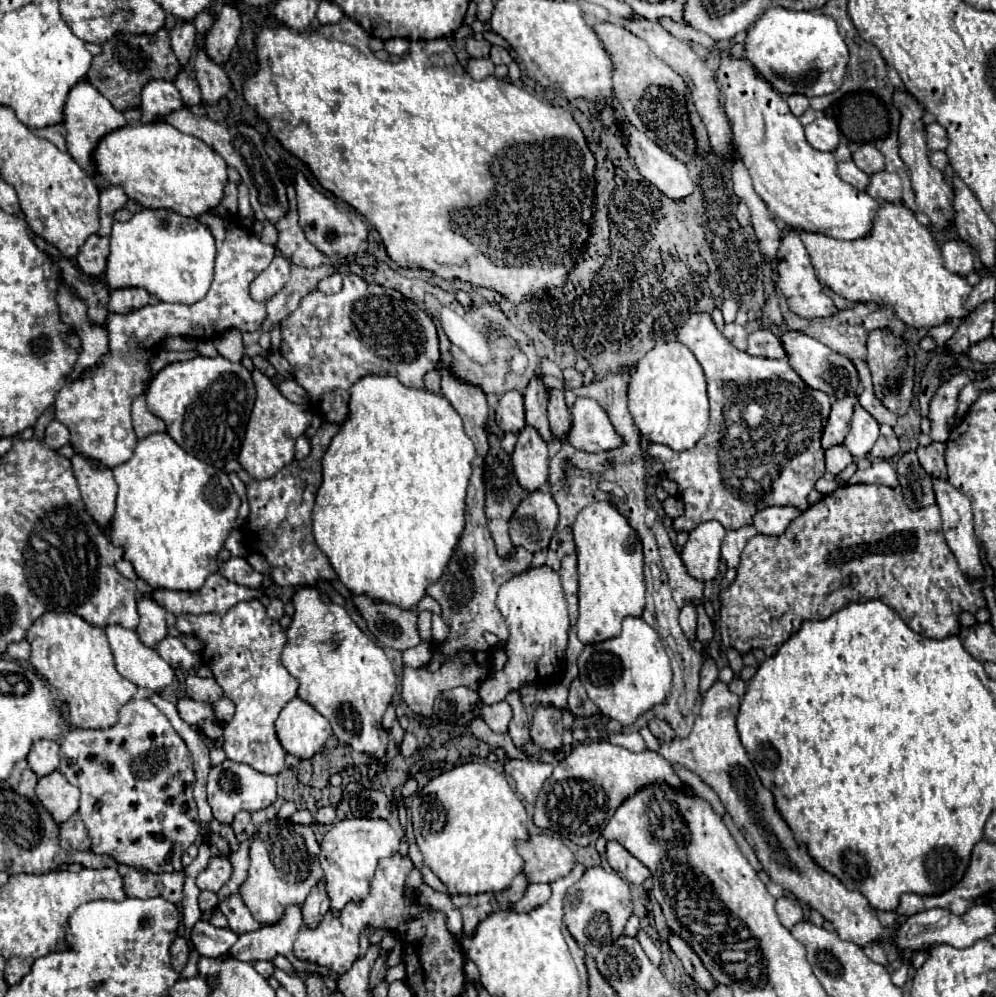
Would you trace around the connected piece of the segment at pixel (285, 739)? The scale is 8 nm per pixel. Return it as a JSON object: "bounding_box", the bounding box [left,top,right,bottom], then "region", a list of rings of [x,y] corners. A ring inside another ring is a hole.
{"bounding_box":[276,697,332,759],"region":[[[294,697],[276,719],[276,735],[286,753],[298,759],[314,757],[332,735],[332,727],[312,705]]]}

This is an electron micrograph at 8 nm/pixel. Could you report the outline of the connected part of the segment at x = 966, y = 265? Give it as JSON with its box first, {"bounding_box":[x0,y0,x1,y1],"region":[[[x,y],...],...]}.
{"bounding_box":[942,239,974,277],"region":[[[956,239],[946,241],[942,245],[942,259],[944,259],[944,267],[950,273],[966,277],[968,273],[974,271],[972,247],[968,243],[964,243],[964,241],[956,241]]]}

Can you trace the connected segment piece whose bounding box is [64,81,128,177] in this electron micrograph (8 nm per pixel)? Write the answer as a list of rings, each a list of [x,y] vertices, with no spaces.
[[[82,81],[78,83],[70,95],[68,95],[68,101],[66,101],[66,119],[64,119],[64,127],[66,127],[66,145],[68,145],[68,153],[74,157],[74,161],[88,173],[88,175],[96,175],[96,163],[92,159],[94,155],[94,149],[96,145],[100,143],[100,139],[104,135],[108,135],[110,131],[116,131],[120,127],[124,127],[128,121],[126,117],[116,111],[112,107],[112,103],[108,103],[108,99],[104,99],[88,81]]]

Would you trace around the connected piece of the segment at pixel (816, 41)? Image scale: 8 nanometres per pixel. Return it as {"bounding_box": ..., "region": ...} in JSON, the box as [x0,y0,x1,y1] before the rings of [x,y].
{"bounding_box":[746,7,850,97],"region":[[[770,7],[748,29],[746,59],[756,63],[760,75],[764,75],[764,79],[768,79],[768,83],[772,83],[782,95],[802,93],[806,97],[816,97],[840,89],[850,55],[838,33],[836,21],[830,15]]]}

